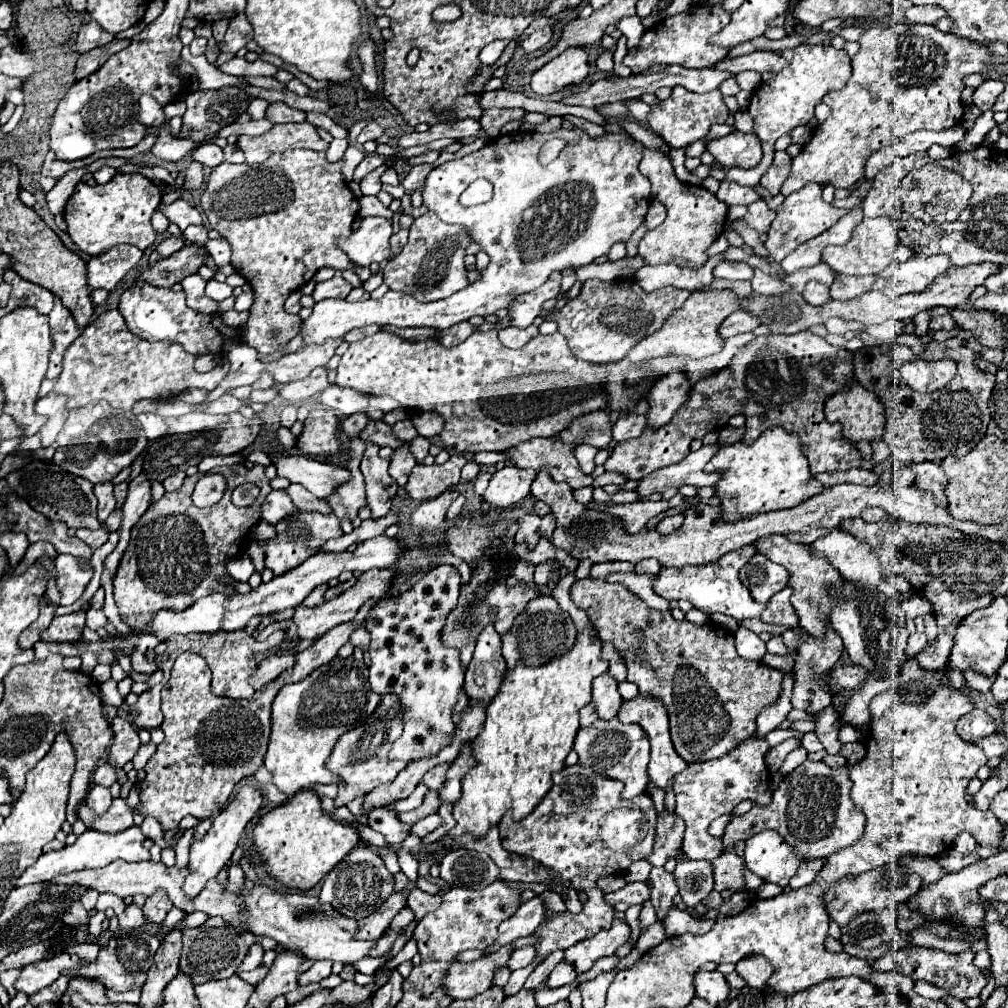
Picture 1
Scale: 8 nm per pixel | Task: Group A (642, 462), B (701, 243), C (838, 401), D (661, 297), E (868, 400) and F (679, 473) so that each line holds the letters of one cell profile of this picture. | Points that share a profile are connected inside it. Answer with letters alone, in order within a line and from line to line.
A
B
C E
D
F

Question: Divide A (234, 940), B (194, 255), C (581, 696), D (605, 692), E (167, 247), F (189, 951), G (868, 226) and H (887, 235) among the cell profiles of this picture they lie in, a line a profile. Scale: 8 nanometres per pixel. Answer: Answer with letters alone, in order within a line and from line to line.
A F
B
C
D
E
G H

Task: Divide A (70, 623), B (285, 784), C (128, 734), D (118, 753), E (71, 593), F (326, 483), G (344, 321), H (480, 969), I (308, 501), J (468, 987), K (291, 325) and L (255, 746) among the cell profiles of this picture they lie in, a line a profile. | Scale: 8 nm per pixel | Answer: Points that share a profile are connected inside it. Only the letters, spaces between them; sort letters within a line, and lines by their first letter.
A
B
C D
E
F
G
H J
I
K
L

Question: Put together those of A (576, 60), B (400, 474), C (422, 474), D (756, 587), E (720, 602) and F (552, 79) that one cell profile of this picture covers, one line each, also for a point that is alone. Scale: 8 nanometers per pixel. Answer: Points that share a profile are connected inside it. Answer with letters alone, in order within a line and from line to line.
A F
B
C
D
E

